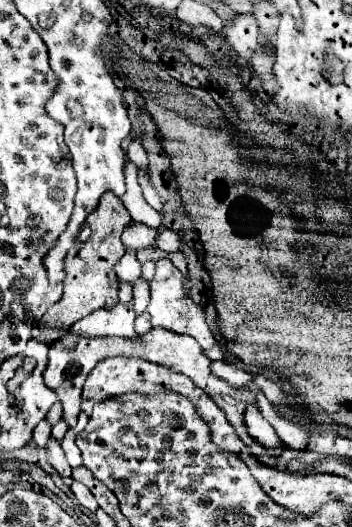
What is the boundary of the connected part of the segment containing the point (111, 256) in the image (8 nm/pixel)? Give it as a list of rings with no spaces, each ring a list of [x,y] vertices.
[[[106,193],[100,199],[100,205],[94,213],[86,217],[86,225],[92,229],[92,235],[86,243],[76,241],[74,247],[68,251],[66,263],[66,279],[64,279],[64,295],[58,303],[54,303],[46,315],[40,319],[38,341],[54,343],[58,337],[70,331],[72,323],[90,315],[96,309],[114,307],[118,303],[118,277],[114,273],[114,265],[124,255],[124,245],[120,241],[122,231],[130,225],[130,213],[122,205],[120,197],[114,193]]]

